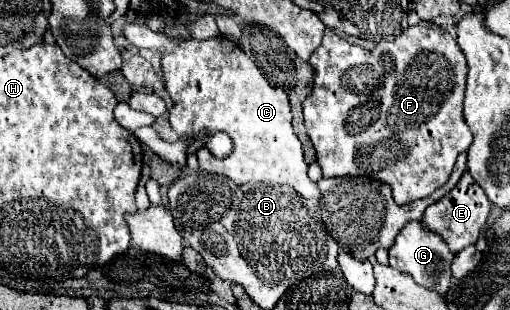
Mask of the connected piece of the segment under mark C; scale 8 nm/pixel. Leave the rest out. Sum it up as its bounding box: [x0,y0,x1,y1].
[124,23,320,201]

